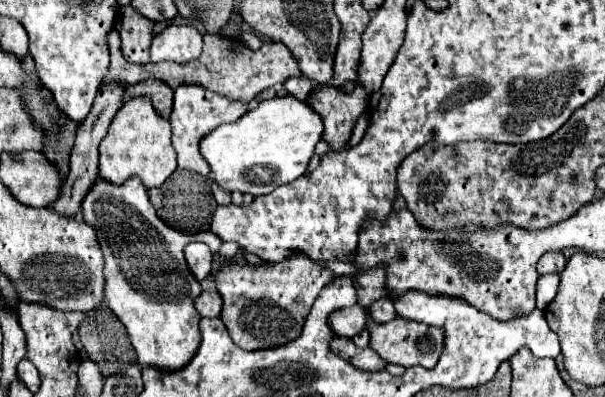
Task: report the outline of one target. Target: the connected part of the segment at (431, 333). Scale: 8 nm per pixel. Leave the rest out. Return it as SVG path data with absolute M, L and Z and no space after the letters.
M365 309L367 313L367 328L371 333L371 343L369 347L375 349L375 353L379 353L379 357L387 363L397 363L403 367L413 367L413 365L421 365L425 369L435 367L435 363L439 361L439 355L443 351L443 331L437 327L429 327L417 321L407 321L401 317L395 317L389 323L375 323L371 319L369 309Z

